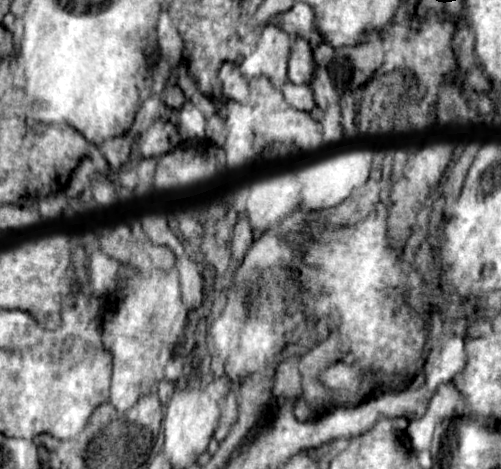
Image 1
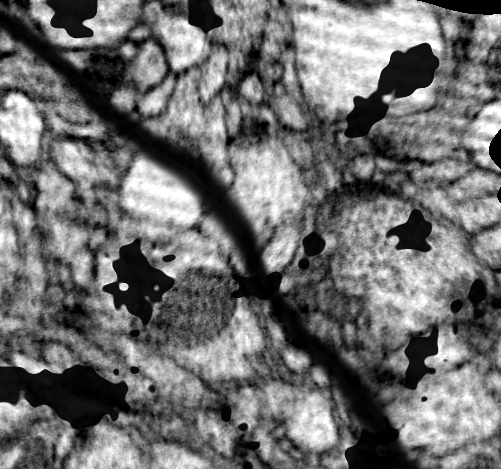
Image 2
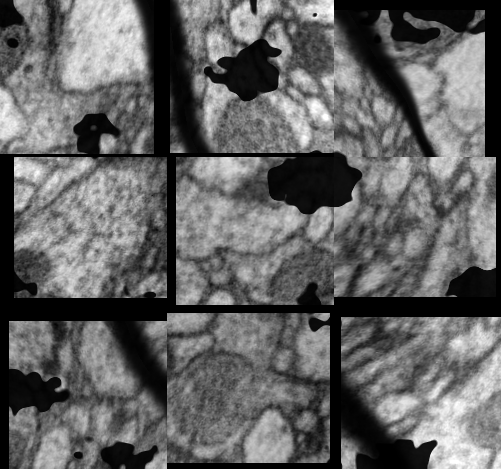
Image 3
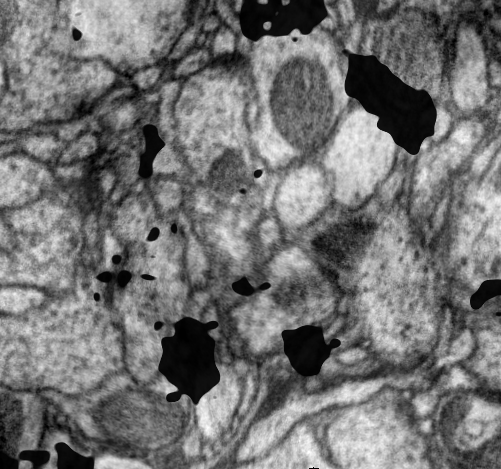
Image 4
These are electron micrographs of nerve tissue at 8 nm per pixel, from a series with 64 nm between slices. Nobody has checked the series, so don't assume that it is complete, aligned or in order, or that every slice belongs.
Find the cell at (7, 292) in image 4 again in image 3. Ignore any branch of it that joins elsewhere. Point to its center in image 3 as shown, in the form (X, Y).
(223, 164)

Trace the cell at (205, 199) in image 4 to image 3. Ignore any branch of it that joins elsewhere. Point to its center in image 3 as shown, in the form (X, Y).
(383, 112)

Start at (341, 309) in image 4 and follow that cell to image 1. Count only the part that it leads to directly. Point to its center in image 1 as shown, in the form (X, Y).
(321, 306)

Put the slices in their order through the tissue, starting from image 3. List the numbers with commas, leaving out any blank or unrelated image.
3, 2, 1, 4

